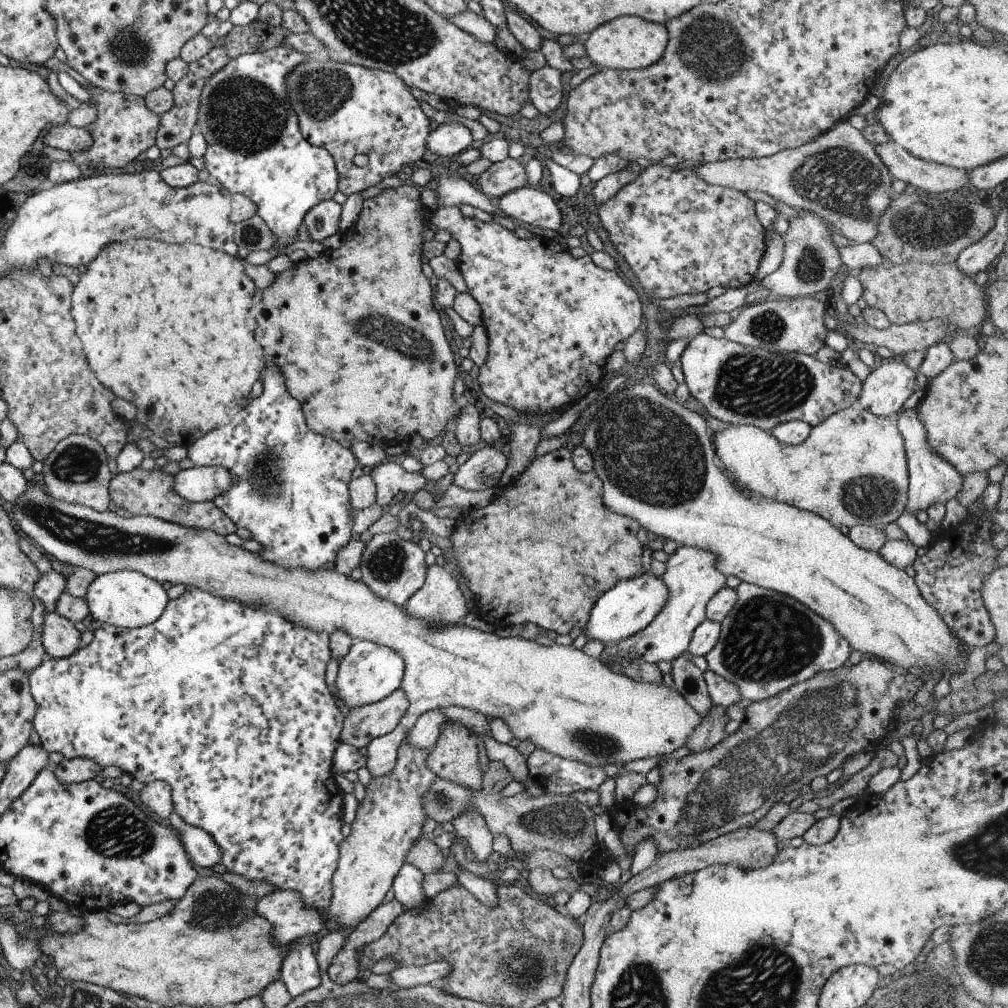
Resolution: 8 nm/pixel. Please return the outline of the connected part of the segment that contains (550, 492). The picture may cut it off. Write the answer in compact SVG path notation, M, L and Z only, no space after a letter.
M559 447L549 453L537 457L529 468L515 480L515 484L497 490L496 494L489 500L489 503L483 508L469 507L464 509L461 514L457 514L454 519L454 528L449 534L449 542L451 542L451 558L455 562L455 568L459 570L461 578L467 584L467 590L471 592L475 607L474 613L482 617L488 624L495 627L509 626L511 624L523 624L523 622L531 622L542 633L550 636L567 634L571 628L584 628L589 618L589 610L593 608L593 604L601 594L615 586L619 580L623 578L637 578L641 576L647 569L641 565L641 548L642 543L639 542L637 534L641 530L639 522L629 518L629 516L619 516L615 512L611 512L609 508L603 506L601 502L601 480L595 476L593 470L581 472L573 466L571 460L572 454L566 447Z

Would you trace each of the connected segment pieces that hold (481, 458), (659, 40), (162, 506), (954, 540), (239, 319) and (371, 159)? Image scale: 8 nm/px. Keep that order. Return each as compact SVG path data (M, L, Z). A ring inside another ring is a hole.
M496 443L474 448L467 460L459 463L455 473L451 474L451 483L463 490L498 489L498 482L506 467L506 457L499 446Z
M622 16L597 26L583 44L591 64L603 69L631 70L647 68L663 56L667 46L667 32L659 23L635 16Z
M135 467L129 472L119 472L108 482L108 497L119 508L125 508L132 516L147 515L167 522L181 524L197 530L209 529L219 536L233 534L236 526L215 506L212 501L191 502L173 492L173 474L164 473L159 467L146 471Z
M976 500L973 506L968 505L965 519L956 527L950 527L945 531L940 529L939 534L932 536L929 540L925 554L916 556L911 564L915 571L913 580L923 600L943 618L943 622L949 626L951 631L955 632L955 636L963 640L970 648L981 648L994 640L994 628L983 606L980 588L984 576L998 566L996 557L999 550L993 547L992 536L998 532L999 527L985 517L991 511L996 511L995 508L988 511L985 508L980 500Z
M199 236L197 242L187 244L163 244L161 240L151 238L133 238L123 242L113 242L111 246L101 248L99 256L93 258L93 262L86 264L85 273L79 276L79 280L73 285L71 293L70 314L75 326L75 334L82 344L82 351L86 358L90 371L105 388L109 388L117 398L123 398L135 406L137 413L135 421L143 428L148 428L160 435L169 444L188 447L194 440L201 438L210 429L219 428L229 424L229 420L249 404L249 389L255 380L265 370L266 359L263 350L255 342L255 318L249 314L254 300L255 286L253 281L245 274L241 259L235 255L229 255L221 248L213 250L207 246L201 246L203 238Z
M306 59L289 72L285 80L285 92L296 114L301 136L311 146L322 148L331 155L337 171L337 190L345 196L359 194L369 186L379 186L381 179L393 176L403 170L405 164L413 164L428 155L426 138L430 132L429 119L411 95L409 87L392 72L351 63L329 60L321 63ZM357 154L367 156L367 162L363 166L353 164L353 158Z

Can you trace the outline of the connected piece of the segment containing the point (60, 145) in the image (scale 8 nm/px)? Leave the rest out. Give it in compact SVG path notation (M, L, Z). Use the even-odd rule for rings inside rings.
M68 123L51 126L43 136L43 142L51 148L61 149L69 153L83 152L93 144L87 130L72 127Z

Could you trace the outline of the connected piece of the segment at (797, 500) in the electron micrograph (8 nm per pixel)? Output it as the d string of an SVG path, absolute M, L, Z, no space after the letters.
M854 404L811 427L809 436L795 446L779 444L768 432L750 426L729 425L723 430L713 431L710 440L724 472L735 476L755 496L813 513L837 529L839 526L850 529L857 524L884 527L904 512L909 482L903 436L893 419L891 416L875 416Z

